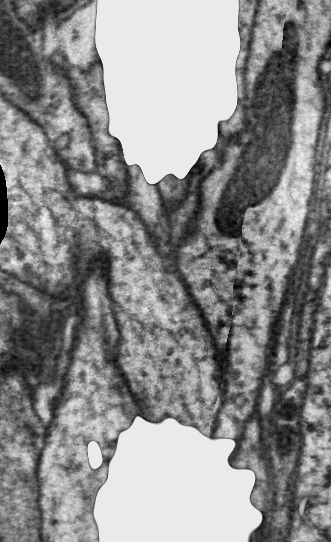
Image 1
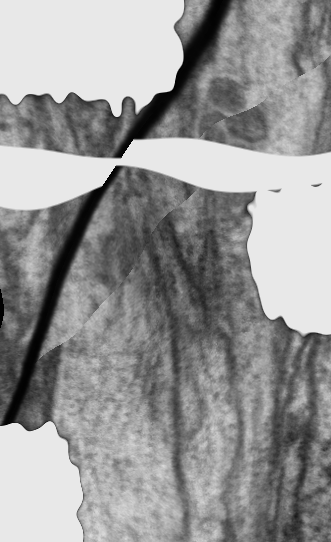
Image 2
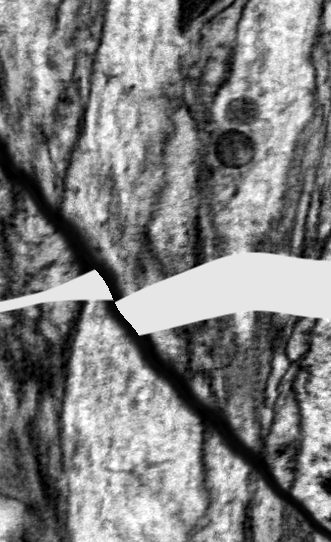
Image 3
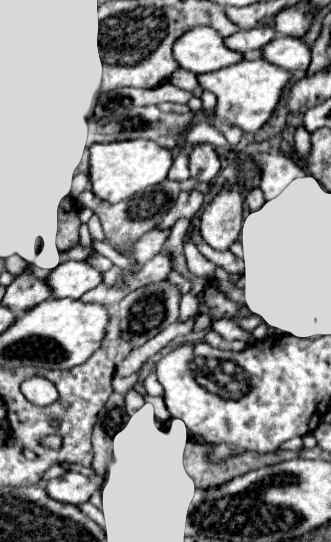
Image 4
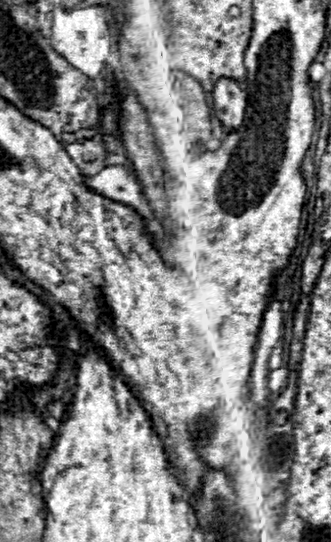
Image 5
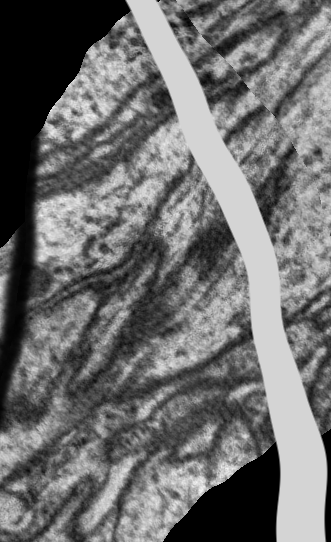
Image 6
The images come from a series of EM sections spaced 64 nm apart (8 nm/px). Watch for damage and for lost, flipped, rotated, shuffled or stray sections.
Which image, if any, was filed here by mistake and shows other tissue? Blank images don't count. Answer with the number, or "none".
4

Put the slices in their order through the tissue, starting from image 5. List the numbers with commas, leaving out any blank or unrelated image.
5, 1, 6, 2, 3

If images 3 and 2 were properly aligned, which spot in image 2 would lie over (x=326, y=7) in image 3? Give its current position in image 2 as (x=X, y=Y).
(x=309, y=7)

